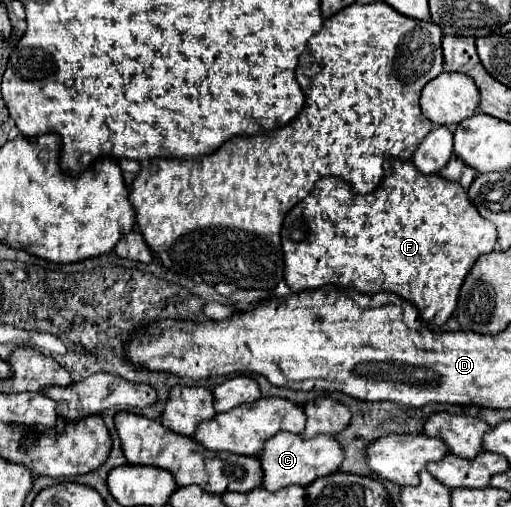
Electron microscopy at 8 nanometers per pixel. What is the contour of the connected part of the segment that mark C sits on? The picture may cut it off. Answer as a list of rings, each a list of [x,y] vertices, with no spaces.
[[[281,431],[265,443],[265,449],[259,455],[259,459],[263,467],[263,487],[267,491],[279,491],[289,485],[307,487],[321,477],[337,473],[343,461],[343,447],[333,435],[319,435],[313,439],[303,439],[301,435]]]

